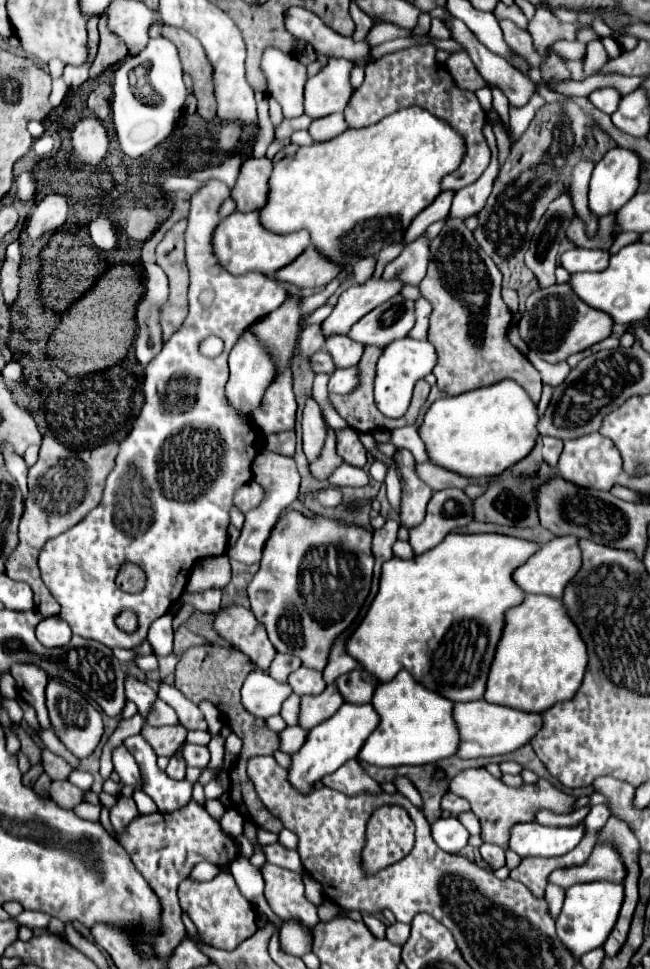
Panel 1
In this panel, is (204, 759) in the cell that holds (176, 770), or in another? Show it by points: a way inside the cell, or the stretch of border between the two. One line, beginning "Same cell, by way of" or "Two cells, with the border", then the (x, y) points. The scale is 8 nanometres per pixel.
Two cells, with the border (187, 743), (183, 751), (184, 758), (187, 762), (187, 767)

